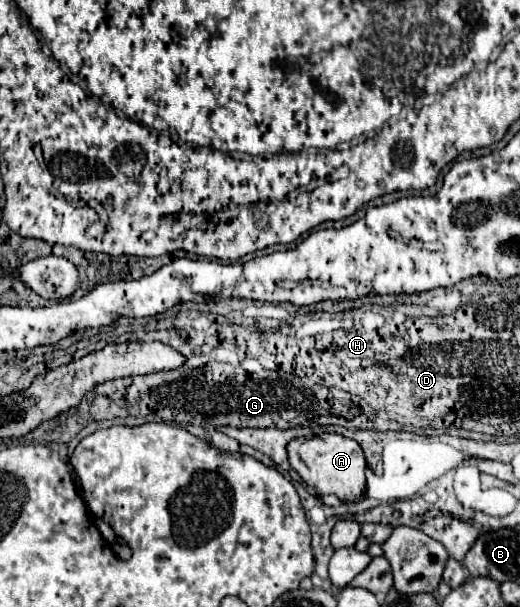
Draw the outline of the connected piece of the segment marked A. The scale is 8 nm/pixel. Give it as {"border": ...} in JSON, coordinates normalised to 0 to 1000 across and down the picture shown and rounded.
{"border":[[[621,713],[606,720],[575,720],[552,733],[556,763],[579,783],[579,789],[606,802],[613,815],[648,815],[656,825],[679,825],[702,806],[702,753],[679,723],[667,723],[648,713]]]}

